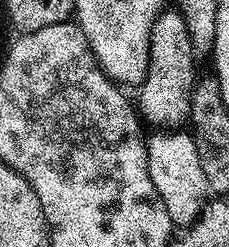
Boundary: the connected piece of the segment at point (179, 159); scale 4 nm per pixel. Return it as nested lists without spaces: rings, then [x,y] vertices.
[[[184,129],[153,130],[146,142],[150,181],[154,181],[154,189],[158,189],[158,197],[162,197],[162,205],[166,205],[172,224],[187,229],[200,215],[210,195],[206,173],[202,173],[202,161],[198,161],[198,145]]]

